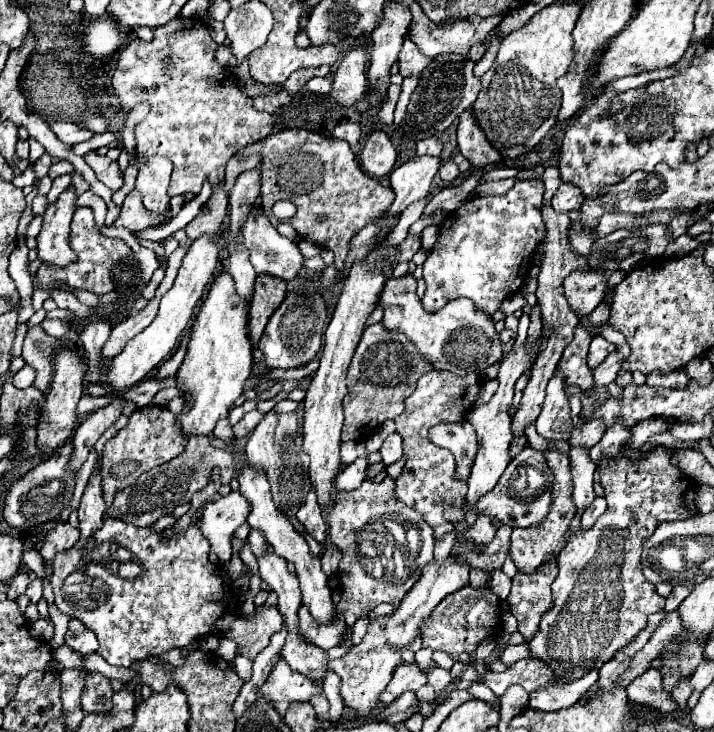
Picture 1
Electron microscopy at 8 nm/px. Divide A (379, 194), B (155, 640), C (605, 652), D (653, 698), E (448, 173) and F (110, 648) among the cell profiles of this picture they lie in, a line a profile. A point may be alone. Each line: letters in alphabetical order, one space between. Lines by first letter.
A
B F
C
D
E

